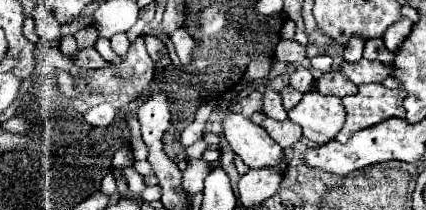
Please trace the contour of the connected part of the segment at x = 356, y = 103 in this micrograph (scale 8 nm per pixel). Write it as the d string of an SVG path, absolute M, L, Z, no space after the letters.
M383 84L359 86L357 94L343 98L347 120L335 138L339 142L347 142L355 132L375 126L387 118L405 118L405 96L407 94L403 94L403 90L389 90Z

